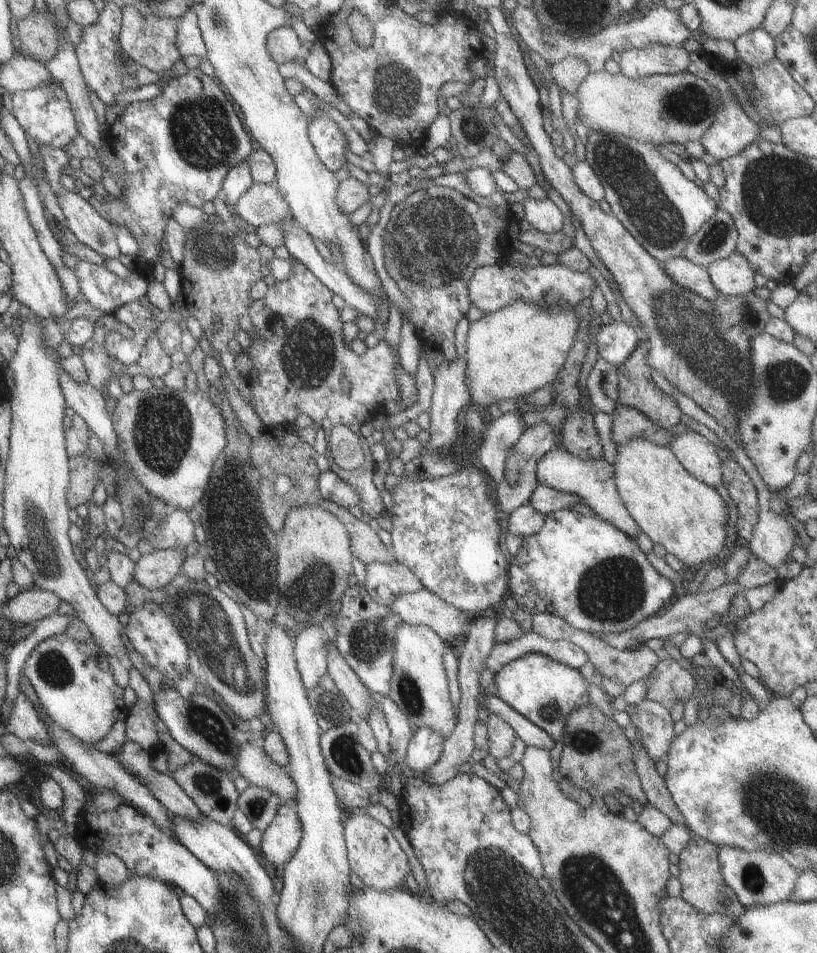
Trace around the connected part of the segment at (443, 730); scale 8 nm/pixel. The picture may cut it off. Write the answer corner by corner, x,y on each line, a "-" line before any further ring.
401,622
393,632
393,672
389,678
389,691
386,697
395,702
405,714
410,725
423,726
447,739
455,727
455,713
448,694
448,682
442,664
445,642
422,625
409,625

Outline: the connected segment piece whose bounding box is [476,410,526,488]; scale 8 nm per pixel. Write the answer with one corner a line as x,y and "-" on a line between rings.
515,410
490,421
482,432
482,441
476,450
478,468
487,474
493,488
502,481
505,458
525,430
521,414

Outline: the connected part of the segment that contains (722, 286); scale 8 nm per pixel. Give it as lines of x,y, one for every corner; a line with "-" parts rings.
731,252
727,258
707,264
706,272
720,295
745,296
755,289
755,272
739,252

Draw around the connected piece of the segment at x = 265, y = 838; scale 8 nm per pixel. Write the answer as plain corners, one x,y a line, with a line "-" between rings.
281,803
271,824
262,831
259,852
267,862
283,865
297,850
301,840
301,824
293,806

